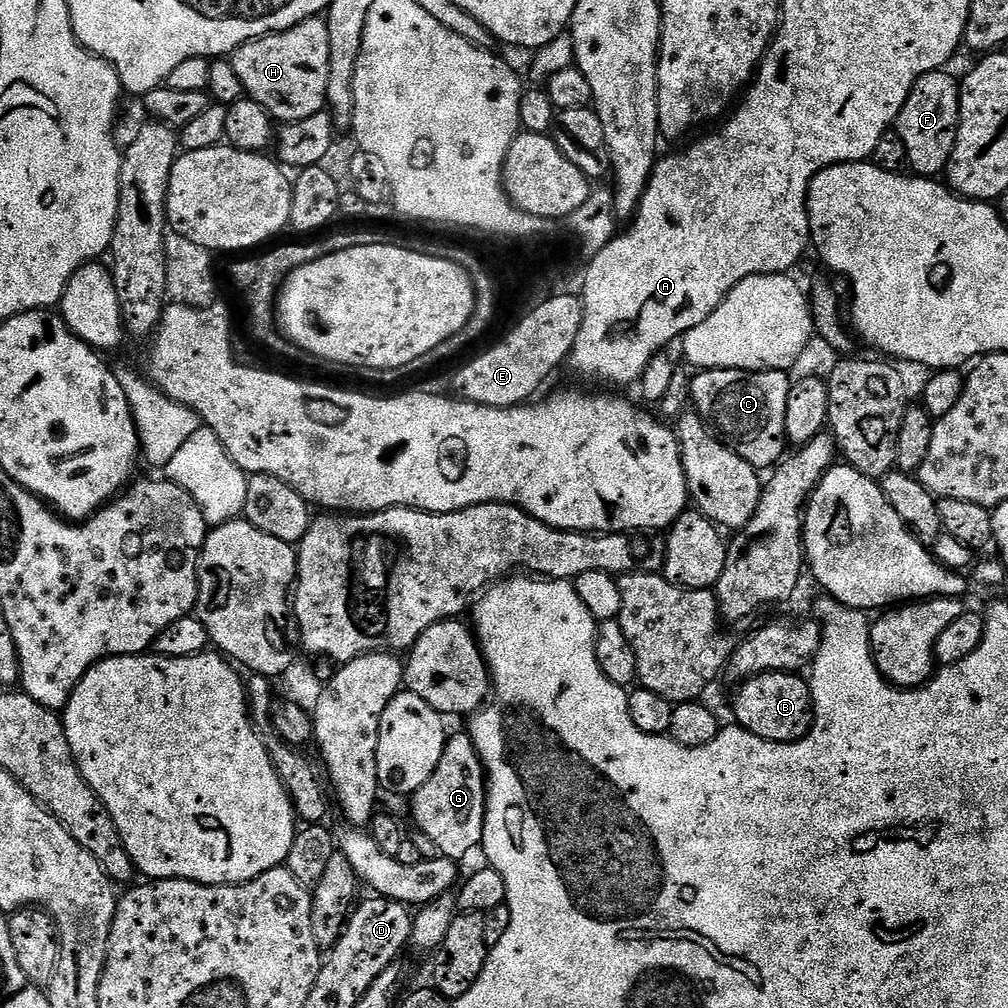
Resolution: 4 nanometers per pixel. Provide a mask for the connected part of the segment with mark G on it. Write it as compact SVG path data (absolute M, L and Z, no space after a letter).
M467 731L456 732L447 737L442 750L442 762L438 762L438 770L426 778L426 782L413 792L410 797L412 803L412 820L415 827L437 848L439 855L448 857L454 861L463 861L463 856L468 856L472 851L479 849L484 843L484 815L486 814L486 802L488 801L488 785L484 764L480 761L478 750L474 746L471 735Z

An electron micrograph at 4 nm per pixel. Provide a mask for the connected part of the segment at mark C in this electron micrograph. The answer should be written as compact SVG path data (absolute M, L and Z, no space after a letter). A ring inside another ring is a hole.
M706 368L691 377L690 404L738 458L757 470L771 470L786 456L786 398L790 398L793 385L788 375L779 368L765 368L763 372Z

